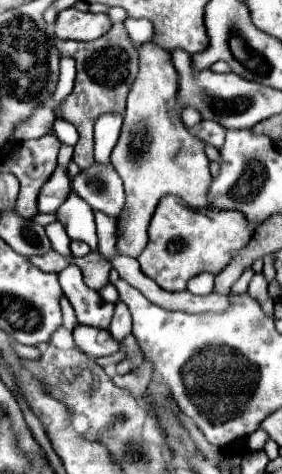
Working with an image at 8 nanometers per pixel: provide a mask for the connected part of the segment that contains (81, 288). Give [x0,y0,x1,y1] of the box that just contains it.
[58,265,114,329]

